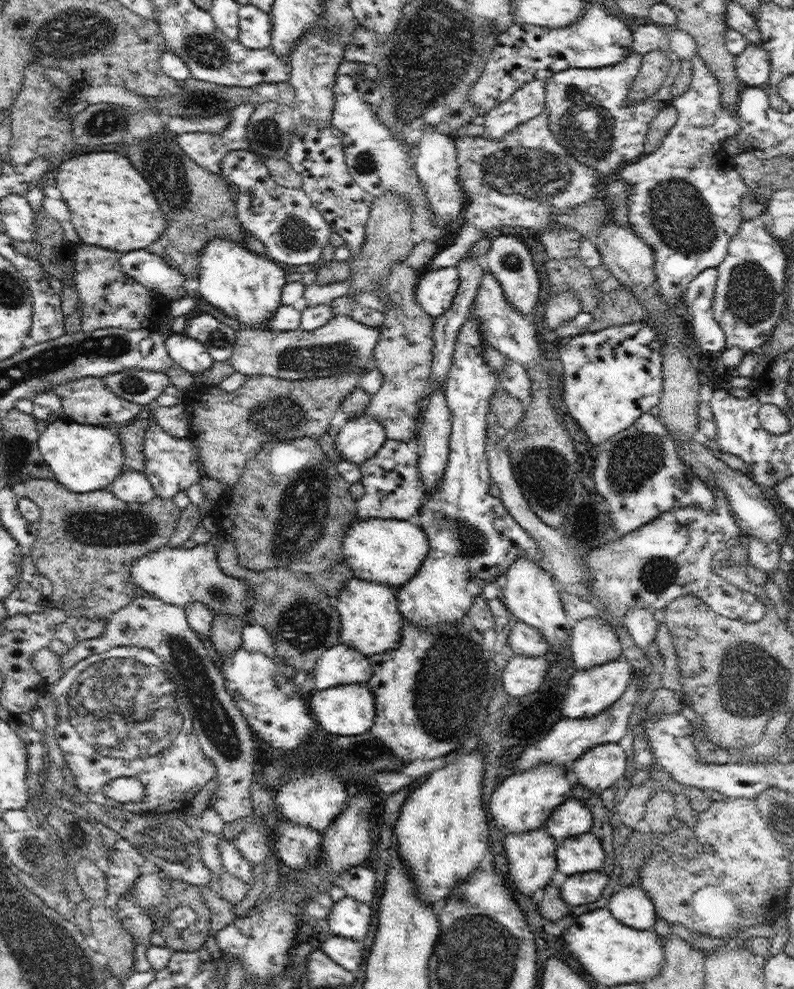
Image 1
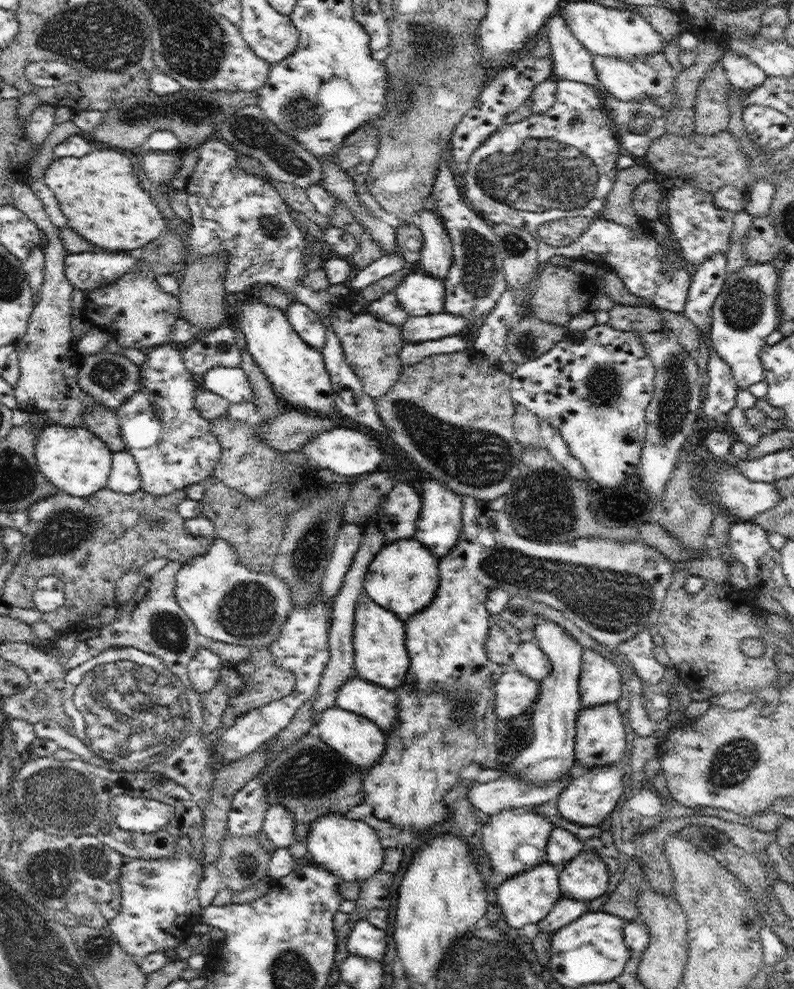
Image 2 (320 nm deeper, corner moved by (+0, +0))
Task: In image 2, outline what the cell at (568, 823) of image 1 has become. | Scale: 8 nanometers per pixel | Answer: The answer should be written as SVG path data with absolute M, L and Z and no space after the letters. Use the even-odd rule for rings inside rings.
M555 827L547 845L547 860L561 871L580 851L583 845L580 840L565 828Z

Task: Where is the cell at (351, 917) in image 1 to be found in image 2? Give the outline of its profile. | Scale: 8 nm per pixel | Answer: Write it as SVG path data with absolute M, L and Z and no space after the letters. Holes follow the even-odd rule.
M367 919L355 922L347 938L347 949L352 956L362 956L372 960L384 960L386 956L386 931L376 928Z

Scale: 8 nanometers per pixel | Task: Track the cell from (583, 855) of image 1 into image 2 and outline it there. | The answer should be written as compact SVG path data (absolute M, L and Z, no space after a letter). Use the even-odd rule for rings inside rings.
M582 850L559 871L561 897L588 903L608 890L610 876L596 852Z

